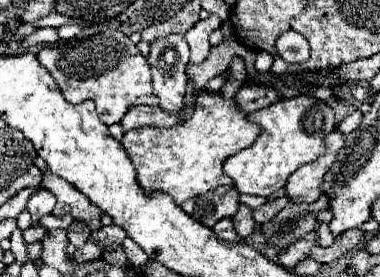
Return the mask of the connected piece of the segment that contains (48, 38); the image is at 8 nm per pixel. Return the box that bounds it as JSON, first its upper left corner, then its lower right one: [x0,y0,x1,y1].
[19,28,59,49]

